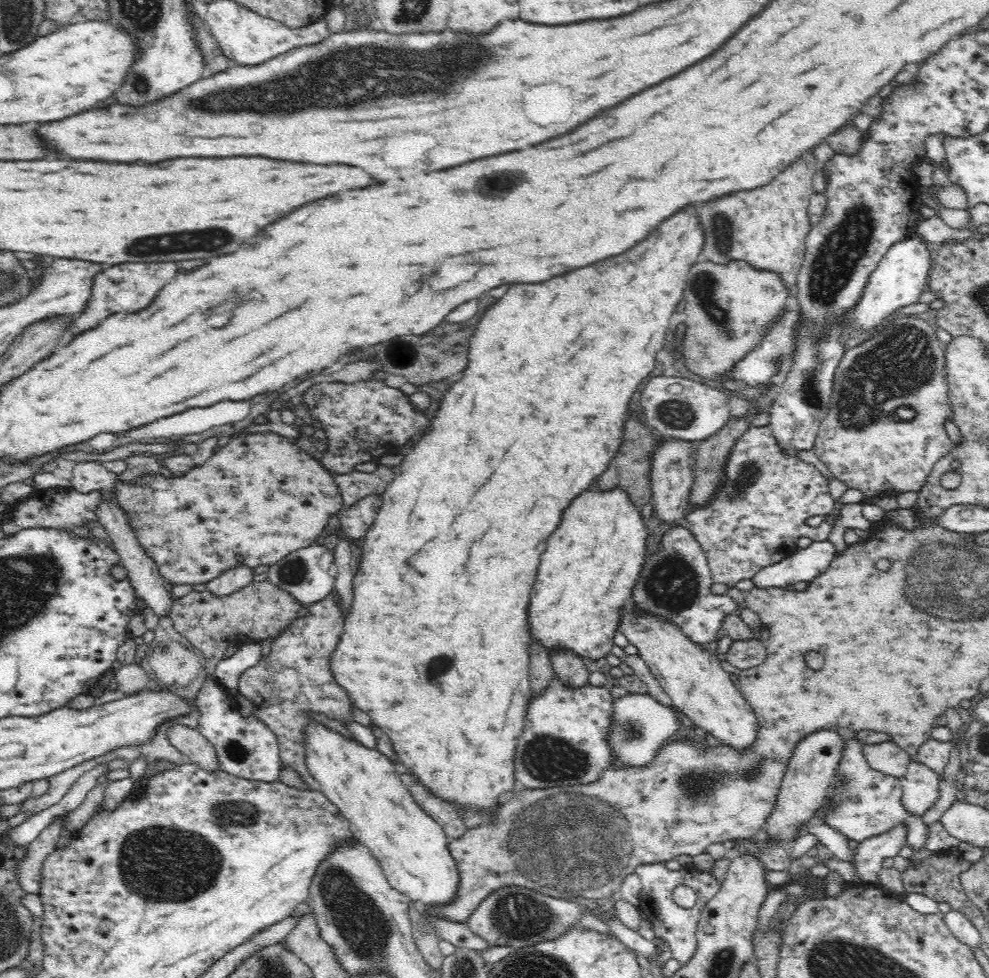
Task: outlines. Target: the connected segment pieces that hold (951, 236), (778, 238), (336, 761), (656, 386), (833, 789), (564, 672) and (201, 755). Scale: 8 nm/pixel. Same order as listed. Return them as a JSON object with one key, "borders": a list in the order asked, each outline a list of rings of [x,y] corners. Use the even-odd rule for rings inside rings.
{"borders":[[[[939,216],[930,220],[918,218],[915,229],[917,235],[920,235],[926,243],[933,246],[938,246],[945,242],[960,242],[973,238],[970,230],[952,228],[946,225]]],[[[808,153],[791,162],[763,187],[730,193],[710,204],[696,206],[708,233],[702,260],[716,264],[740,260],[763,271],[783,274],[785,282],[795,288],[812,226],[808,216],[809,200],[812,194],[818,195],[814,178],[824,174],[823,168],[820,170],[817,166],[818,160],[813,153]]],[[[321,723],[306,728],[306,764],[321,792],[333,802],[344,819],[351,824],[352,839],[368,847],[378,859],[390,884],[411,900],[424,902],[433,909],[454,900],[459,887],[459,870],[449,851],[445,830],[422,810],[408,787],[403,783],[400,763],[390,760],[377,748],[368,748],[353,737],[346,737]]],[[[684,376],[650,377],[636,396],[644,421],[656,430],[656,435],[665,439],[682,440],[700,444],[716,436],[736,415],[729,405],[729,393],[718,391],[706,384]]],[[[857,737],[848,739],[843,759],[837,768],[839,773],[836,782],[834,786],[830,786],[830,795],[834,800],[832,810],[825,810],[822,806],[818,811],[828,811],[828,818],[826,818],[828,826],[846,834],[851,840],[863,841],[892,830],[899,830],[902,827],[910,834],[908,838],[910,846],[922,848],[928,836],[928,826],[904,806],[901,781],[896,777],[874,770],[868,764],[863,751],[868,745]],[[840,779],[849,781],[844,783]]],[[[564,648],[555,651],[551,656],[555,674],[564,684],[572,687],[581,687],[589,683],[589,669],[581,656]]],[[[177,724],[168,730],[168,738],[182,754],[207,771],[219,768],[219,758],[212,743],[198,730]]]]}

